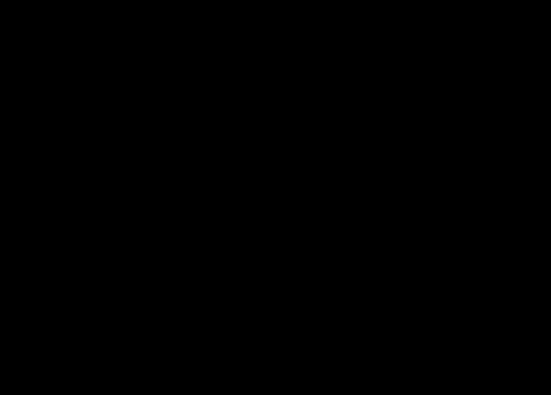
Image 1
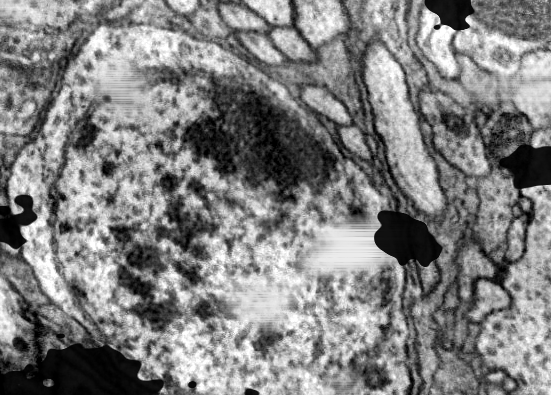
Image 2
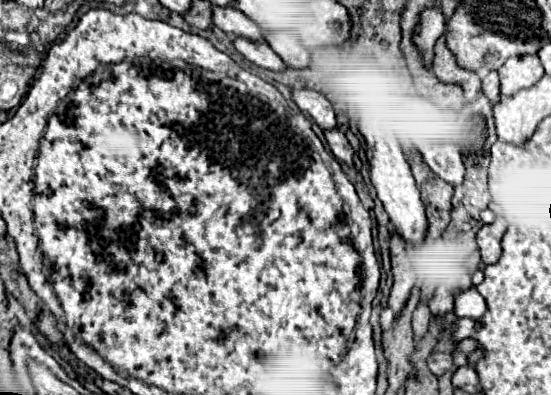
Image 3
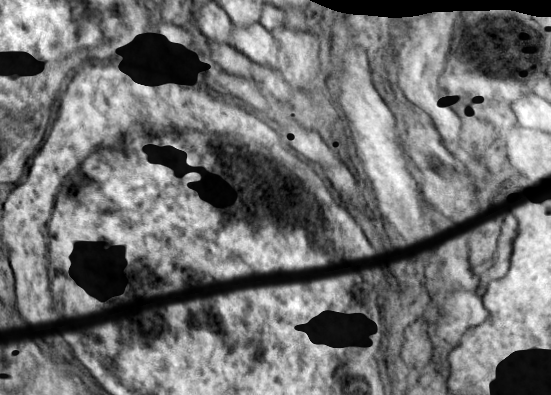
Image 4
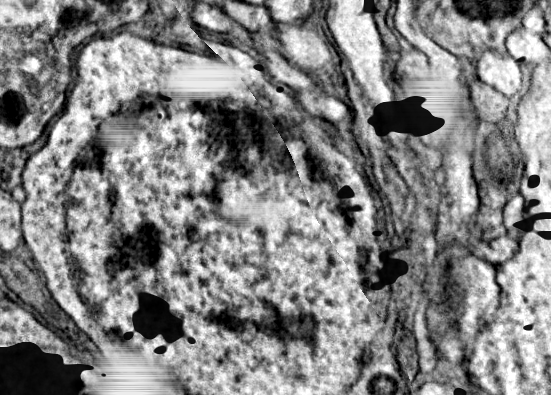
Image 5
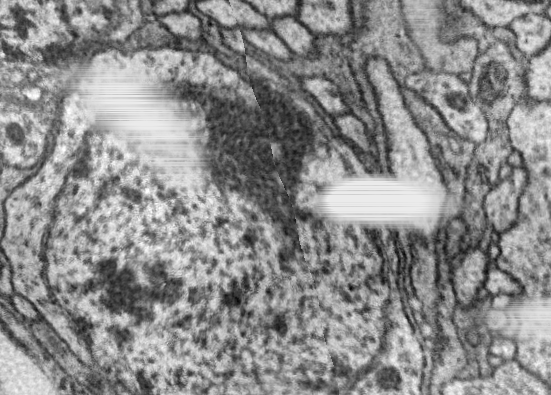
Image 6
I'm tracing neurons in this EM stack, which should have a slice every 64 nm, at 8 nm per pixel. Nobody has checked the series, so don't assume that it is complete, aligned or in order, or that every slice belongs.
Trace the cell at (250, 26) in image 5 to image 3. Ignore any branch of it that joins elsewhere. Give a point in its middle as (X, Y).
(295, 56)

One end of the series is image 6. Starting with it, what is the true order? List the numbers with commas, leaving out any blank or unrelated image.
6, 3, 2, 4, 5

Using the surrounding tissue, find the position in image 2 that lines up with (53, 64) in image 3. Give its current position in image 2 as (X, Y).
(68, 84)

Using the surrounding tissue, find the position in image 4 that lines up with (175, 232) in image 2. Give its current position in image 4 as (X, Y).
(177, 282)

